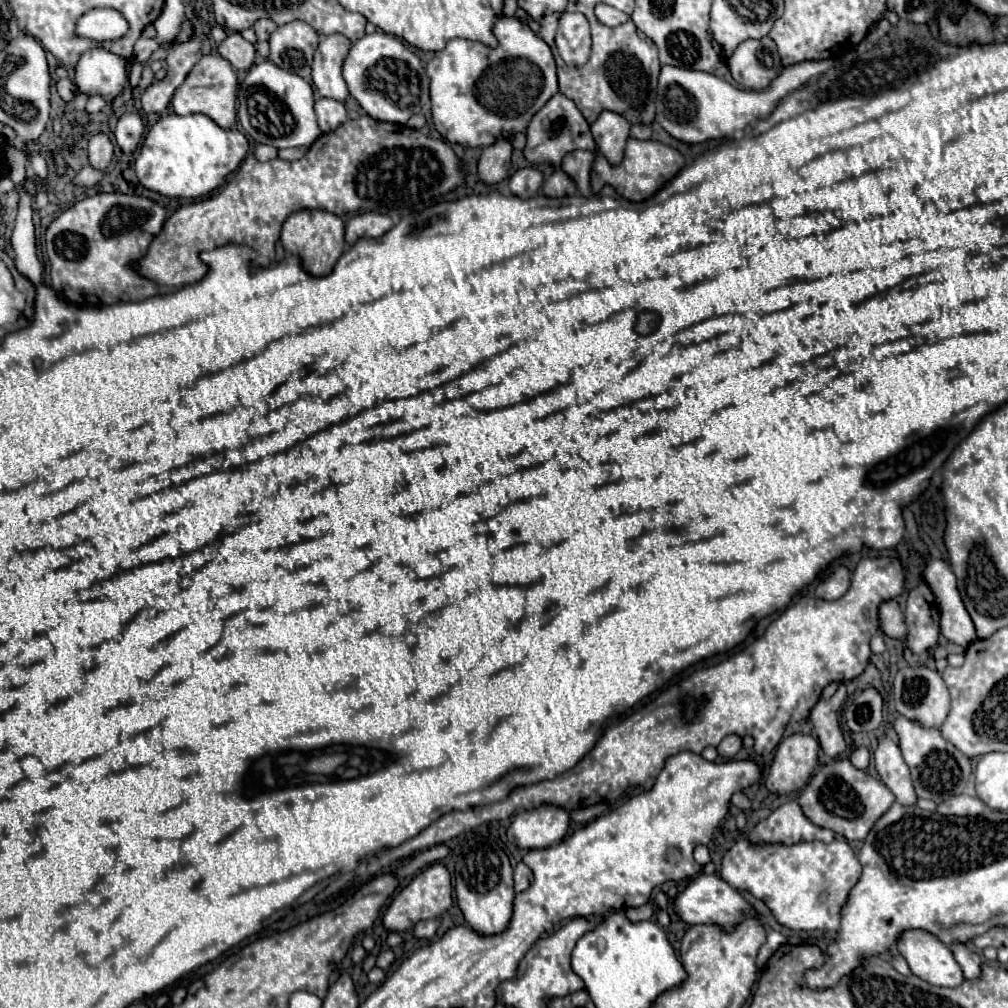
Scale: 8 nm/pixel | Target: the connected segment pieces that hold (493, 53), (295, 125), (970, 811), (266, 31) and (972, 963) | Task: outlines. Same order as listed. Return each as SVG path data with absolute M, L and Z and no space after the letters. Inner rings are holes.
M501 16L493 32L499 40L497 48L487 48L479 42L471 40L451 40L445 50L437 52L433 60L427 64L427 74L431 78L431 116L435 128L449 142L457 142L463 146L489 146L495 138L513 138L517 132L525 132L529 120L535 112L539 112L547 100L559 90L557 72L551 48L543 38L539 38L527 24L519 18ZM441 58L451 58L449 66L441 68Z
M265 60L253 64L239 86L239 122L245 134L257 144L269 144L275 148L305 146L309 148L321 134L313 112L313 88L301 76L281 70L273 62Z
M965 794L947 798L945 802L937 806L937 812L945 816L951 816L951 814L953 816L979 816L983 810L985 810L985 804L979 798L965 796Z
M257 20L253 24L253 30L257 34L257 40L267 40L275 28L277 28L277 24L273 20Z
M957 944L951 948L955 960L963 968L963 974L967 980L977 980L981 976L981 958L975 952L969 952L963 944Z

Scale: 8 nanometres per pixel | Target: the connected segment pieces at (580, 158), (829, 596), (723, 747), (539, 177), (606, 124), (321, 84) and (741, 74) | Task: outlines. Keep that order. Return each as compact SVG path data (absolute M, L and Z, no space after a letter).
M573 150L563 158L563 170L575 180L579 192L583 196L589 196L589 170L591 170L591 162L595 158L595 152L591 150Z
M841 566L827 580L823 580L817 586L815 596L825 598L825 600L837 600L837 598L841 598L841 594L845 594L845 590L849 590L849 580L851 580L849 570Z
M737 734L725 736L725 738L721 740L721 744L717 746L719 756L723 756L723 758L733 758L733 756L739 752L739 748L741 748L741 738L739 738Z
M527 166L527 168L521 168L517 170L511 180L509 180L509 188L513 194L521 196L521 198L531 198L539 192L543 184L543 174L541 170L533 168L533 166Z
M609 110L601 112L597 122L591 124L593 138L597 142L599 152L609 160L609 164L619 164L625 152L625 142L629 138L629 120L621 114L613 114Z
M343 34L323 36L313 58L313 84L319 94L325 98L335 98L345 102L349 98L349 90L341 76L341 64L347 56L351 42Z
M769 36L745 40L727 58L727 66L737 84L751 90L763 90L781 72L777 46Z

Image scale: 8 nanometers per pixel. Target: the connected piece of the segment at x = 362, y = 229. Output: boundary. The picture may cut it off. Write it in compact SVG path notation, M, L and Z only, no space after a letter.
M365 212L349 218L345 226L345 240L347 244L353 244L357 238L379 238L393 226L391 218L379 212Z

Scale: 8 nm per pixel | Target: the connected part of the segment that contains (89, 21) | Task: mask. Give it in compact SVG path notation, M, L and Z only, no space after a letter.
M93 8L85 12L75 26L75 36L95 42L113 42L129 32L129 24L121 12L113 8Z

